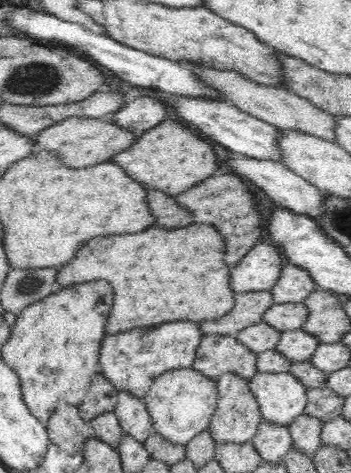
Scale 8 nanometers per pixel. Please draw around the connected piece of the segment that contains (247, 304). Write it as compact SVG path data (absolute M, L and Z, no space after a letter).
M270 290L235 293L234 307L230 313L213 320L198 322L202 335L232 335L248 327L262 322L266 309L274 305Z

